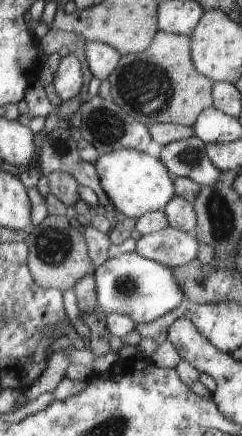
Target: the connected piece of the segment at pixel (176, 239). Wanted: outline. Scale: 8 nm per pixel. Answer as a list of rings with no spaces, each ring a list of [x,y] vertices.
[[[167,227],[142,235],[136,240],[135,252],[143,258],[178,267],[190,263],[199,254],[200,241],[192,232]]]

